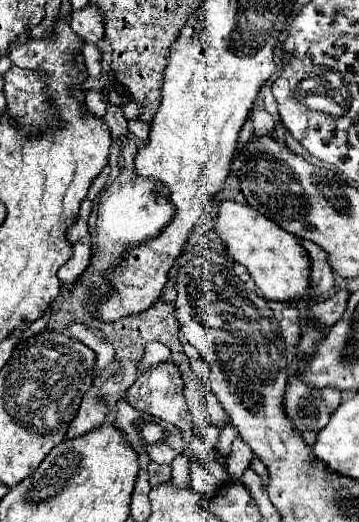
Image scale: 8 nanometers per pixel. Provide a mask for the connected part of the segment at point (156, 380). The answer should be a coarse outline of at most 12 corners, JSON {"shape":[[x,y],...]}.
{"shape":[[174,362],[150,366],[128,388],[136,410],[192,430]]}

